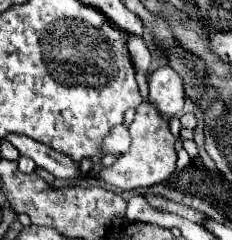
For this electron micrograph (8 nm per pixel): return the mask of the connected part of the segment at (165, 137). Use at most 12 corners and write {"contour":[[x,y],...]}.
{"contour":[[150,101],[136,107],[130,149],[98,181],[128,191],[168,179],[176,137]]}

